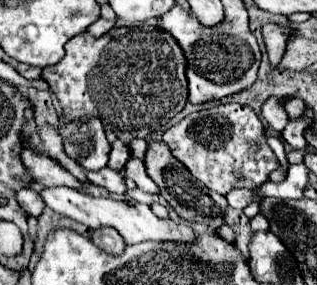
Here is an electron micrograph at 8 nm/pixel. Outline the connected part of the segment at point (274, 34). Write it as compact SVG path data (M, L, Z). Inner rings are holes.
M266 23L262 27L262 37L264 37L266 49L268 49L270 65L276 67L280 63L282 55L284 55L286 41L290 37L290 29L288 27L282 27L282 25L276 25L276 23Z

